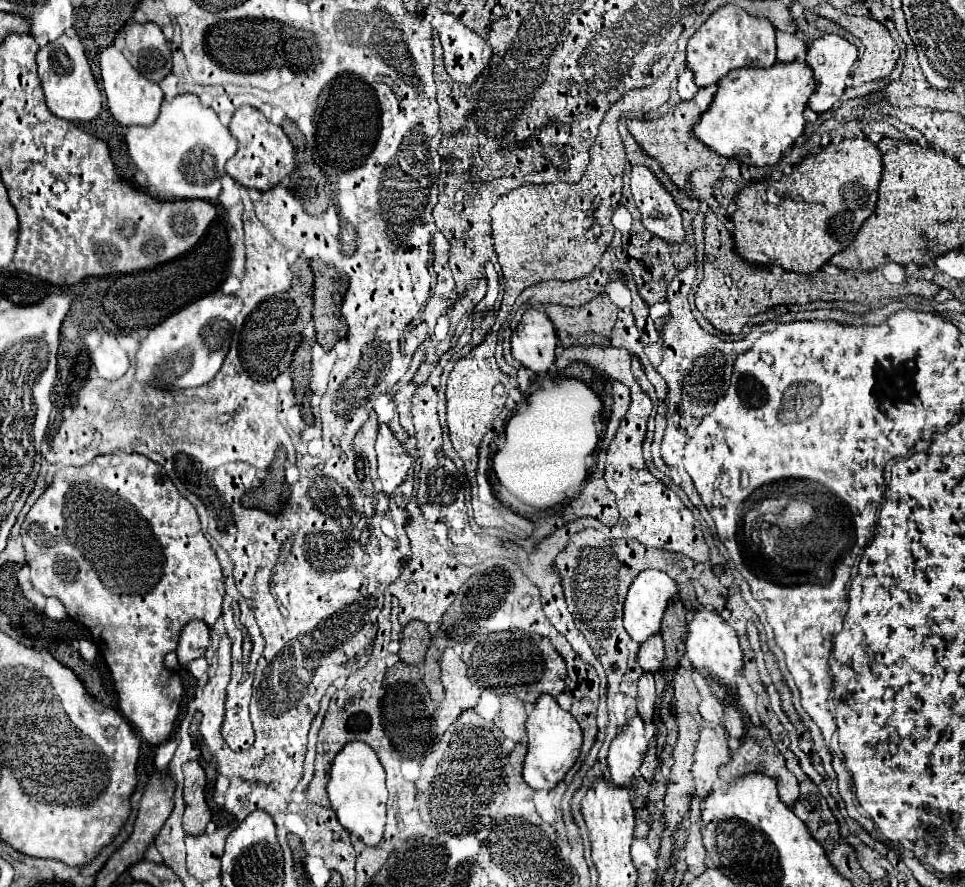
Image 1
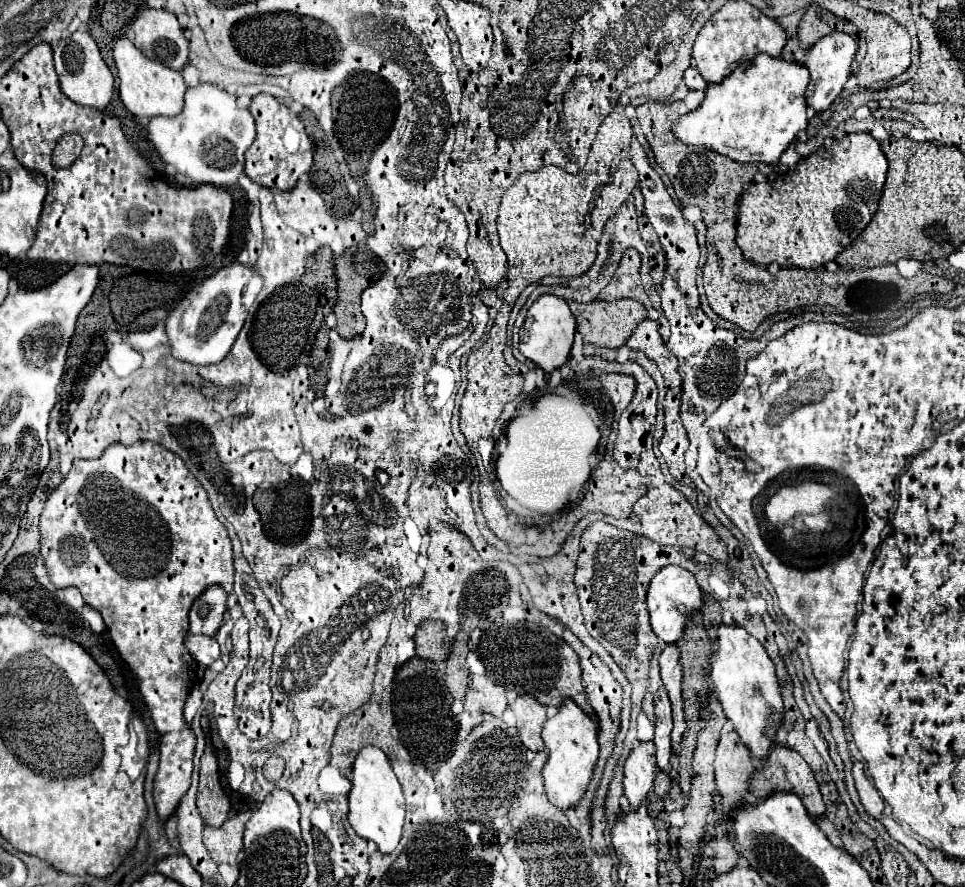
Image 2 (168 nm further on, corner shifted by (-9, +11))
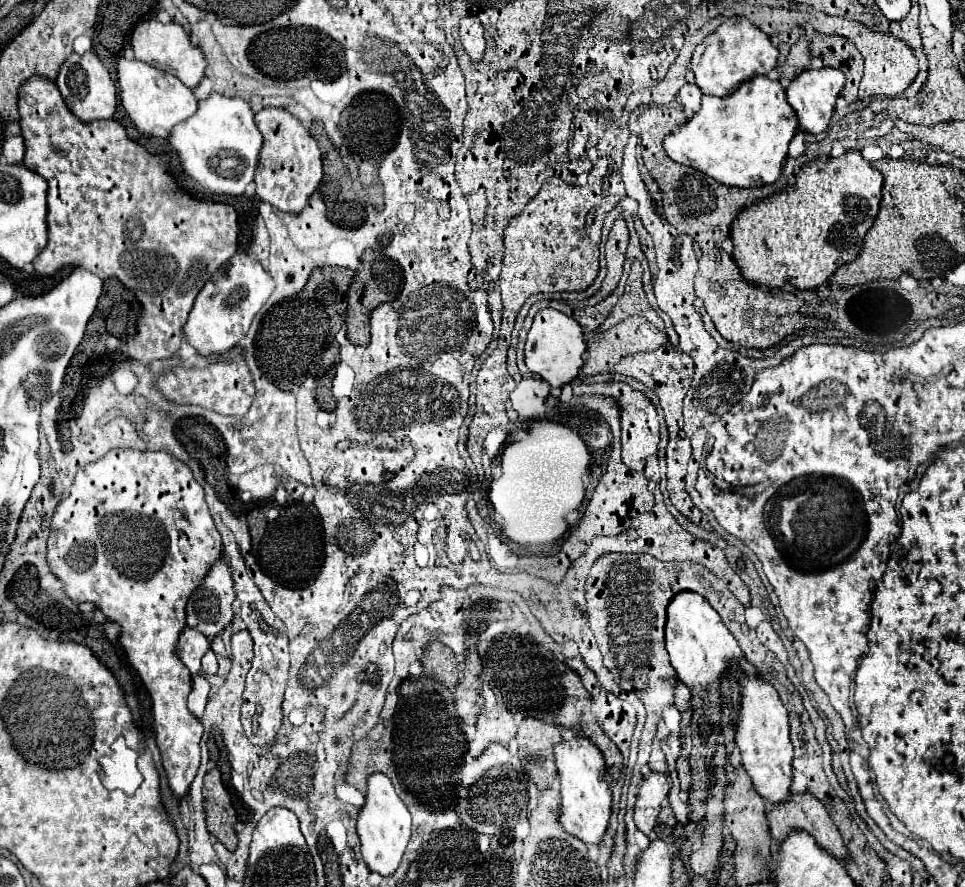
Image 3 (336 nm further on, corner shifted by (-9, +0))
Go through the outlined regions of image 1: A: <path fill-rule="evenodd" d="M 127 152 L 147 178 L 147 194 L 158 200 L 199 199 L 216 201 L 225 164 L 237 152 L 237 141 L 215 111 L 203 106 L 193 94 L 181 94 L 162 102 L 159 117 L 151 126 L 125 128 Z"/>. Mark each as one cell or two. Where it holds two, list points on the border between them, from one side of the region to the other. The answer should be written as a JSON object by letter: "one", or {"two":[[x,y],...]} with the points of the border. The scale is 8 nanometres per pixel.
{"A":"one"}

